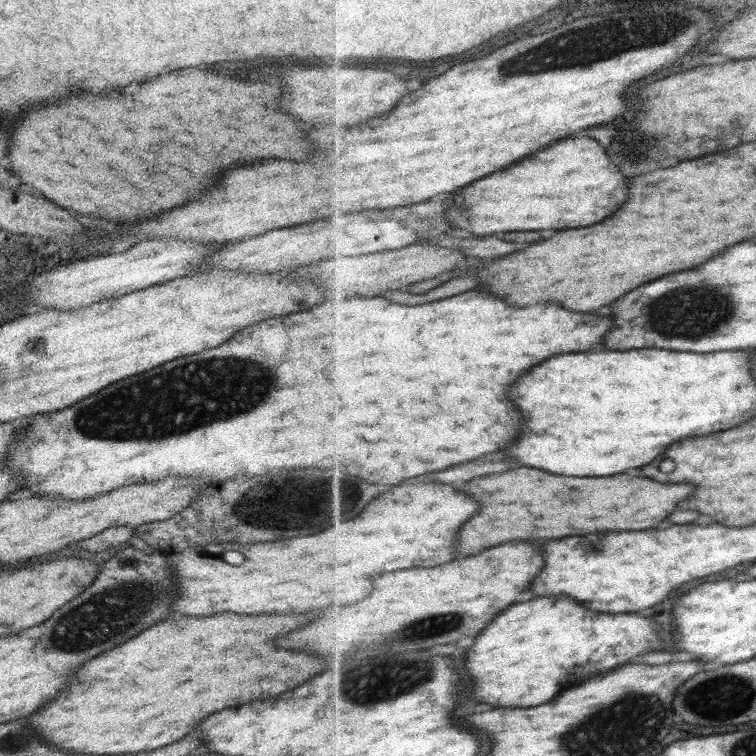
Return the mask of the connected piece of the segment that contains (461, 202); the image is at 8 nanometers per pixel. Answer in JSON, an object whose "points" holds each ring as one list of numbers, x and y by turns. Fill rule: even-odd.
{"points":[[589,136,571,138,545,148,541,158,537,152,507,170,495,172,493,178,487,176,459,194,449,194,451,208,447,219,453,228,471,230,477,238,495,232,585,228,613,216,629,200,629,182,631,178,611,162,607,150,597,140]]}

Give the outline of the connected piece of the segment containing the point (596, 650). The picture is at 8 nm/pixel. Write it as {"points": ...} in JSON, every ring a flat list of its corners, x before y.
{"points":[[545,596,511,606,497,620,493,620,471,648,467,670,475,680,473,698,493,706,531,708,551,702,565,690,565,686,577,684,579,680,587,680,597,674,607,674,617,666,633,662,637,656,643,658,659,650,665,650,665,640,661,636,661,626,651,618,637,614,593,612,569,596]]}

